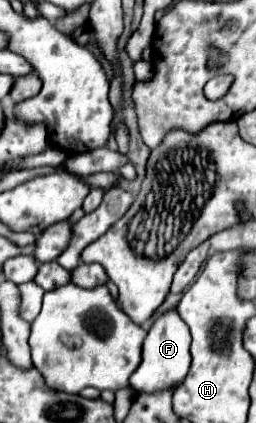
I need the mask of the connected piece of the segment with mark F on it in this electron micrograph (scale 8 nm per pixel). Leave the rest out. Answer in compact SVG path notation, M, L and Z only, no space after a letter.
M171 308L165 314L161 314L153 322L151 330L147 332L147 338L143 342L143 360L139 368L135 370L135 374L131 374L131 386L135 390L155 392L155 390L163 390L173 384L181 384L191 364L189 346L191 346L191 334L187 330L187 324L179 318L177 310Z

